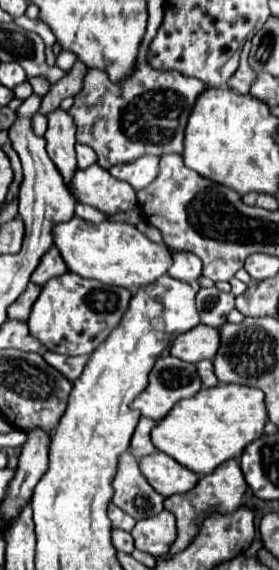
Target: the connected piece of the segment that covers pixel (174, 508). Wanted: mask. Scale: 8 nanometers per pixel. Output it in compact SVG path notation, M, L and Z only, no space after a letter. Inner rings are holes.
M229 459L223 465L219 465L213 473L199 477L199 483L195 485L195 489L191 489L191 491L187 491L183 495L171 495L171 497L167 497L165 499L165 509L175 515L175 519L177 519L177 533L179 533L175 545L171 545L171 553L177 553L177 551L185 549L191 543L191 539L197 533L199 523L209 513L213 513L213 511L219 511L219 513L227 513L227 511L231 513L231 511L235 511L243 503L245 489L247 489L247 483L243 479L239 461L237 459Z

